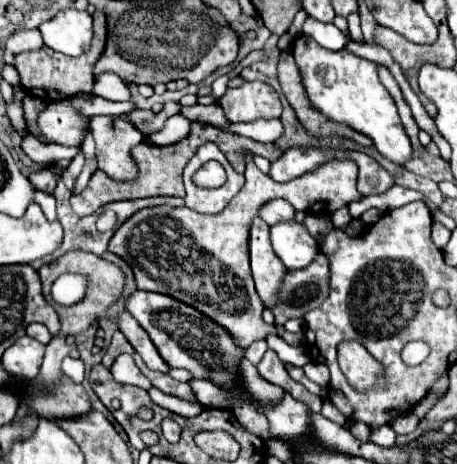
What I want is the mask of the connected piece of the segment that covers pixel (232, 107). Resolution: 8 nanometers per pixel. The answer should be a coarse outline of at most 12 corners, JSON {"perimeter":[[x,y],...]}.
{"perimeter":[[263,81],[227,89],[231,123],[279,119],[277,91]]}

